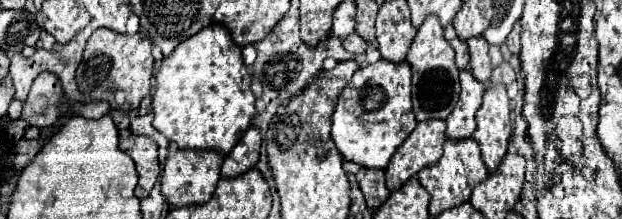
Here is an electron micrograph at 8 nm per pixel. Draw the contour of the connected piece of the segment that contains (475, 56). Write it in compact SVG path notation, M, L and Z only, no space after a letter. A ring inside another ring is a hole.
M475 36L467 42L469 54L471 54L471 64L469 70L479 82L489 82L491 76L491 64L489 64L489 44L483 40L483 36Z

